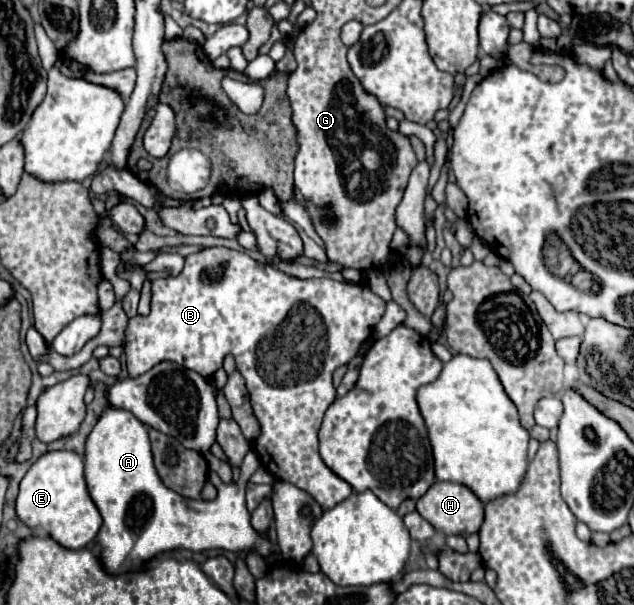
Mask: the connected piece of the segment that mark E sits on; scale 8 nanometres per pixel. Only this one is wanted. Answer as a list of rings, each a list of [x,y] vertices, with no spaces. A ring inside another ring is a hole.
[[[68,450],[46,452],[40,456],[20,482],[16,514],[30,528],[44,526],[44,532],[64,548],[78,550],[92,542],[102,526],[102,516],[88,494],[82,456]]]

